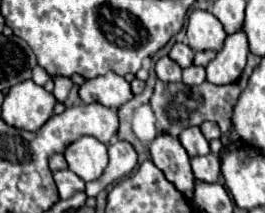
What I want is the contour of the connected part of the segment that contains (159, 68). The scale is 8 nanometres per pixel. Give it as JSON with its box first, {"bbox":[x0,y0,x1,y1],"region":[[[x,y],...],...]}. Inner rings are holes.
{"bbox":[155,57,181,83],"region":[[[161,57],[155,65],[155,71],[163,83],[179,83],[181,81],[181,67],[175,61],[171,61],[169,57]]]}

